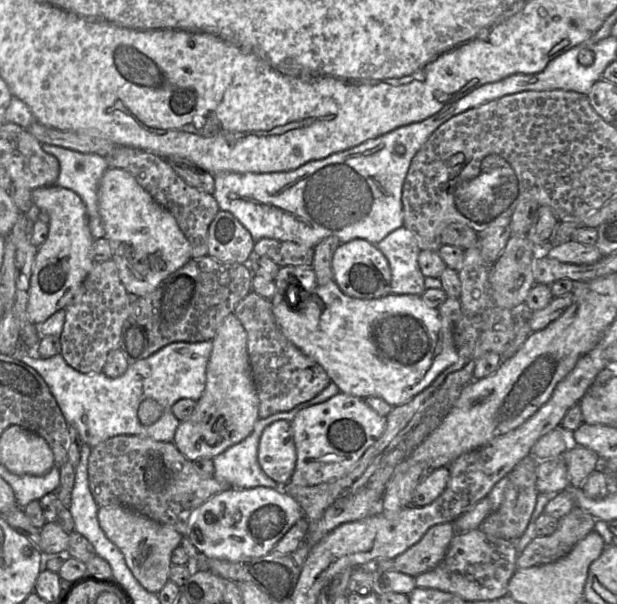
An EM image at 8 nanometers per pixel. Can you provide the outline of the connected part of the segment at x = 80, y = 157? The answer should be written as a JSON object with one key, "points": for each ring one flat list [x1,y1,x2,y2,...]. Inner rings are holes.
{"points":[[47,143,41,146,43,151,59,161,60,172,55,185,80,196,86,206,92,237,95,240,105,237,98,207,98,188,104,172,109,168,107,160,98,154,81,153]]}

